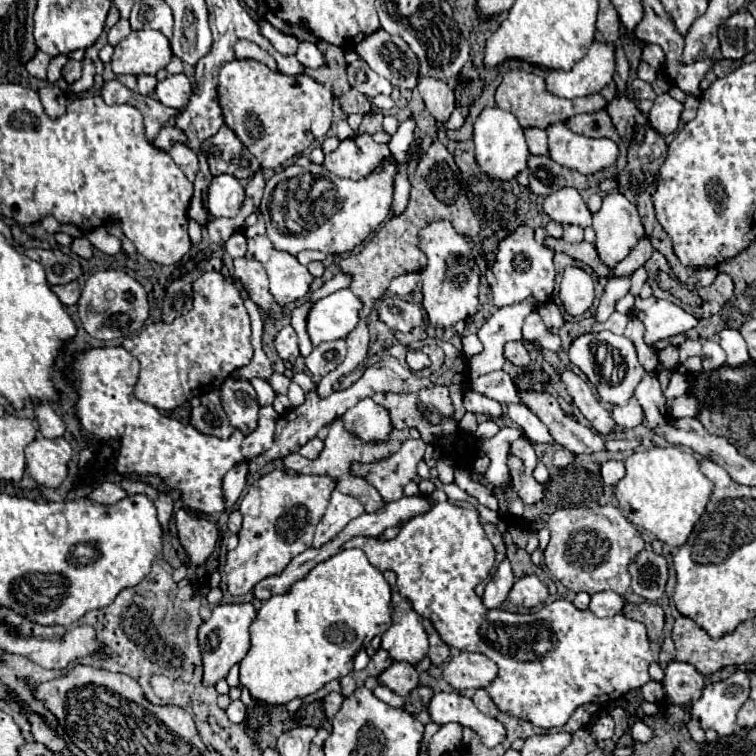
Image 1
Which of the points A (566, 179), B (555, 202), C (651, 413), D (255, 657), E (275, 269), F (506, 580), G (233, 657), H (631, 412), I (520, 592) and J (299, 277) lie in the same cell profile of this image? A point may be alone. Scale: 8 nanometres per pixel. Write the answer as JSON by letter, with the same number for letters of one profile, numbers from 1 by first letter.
{"A":1,"B":2,"C":3,"D":4,"E":5,"F":6,"G":7,"H":8,"I":9,"J":5}

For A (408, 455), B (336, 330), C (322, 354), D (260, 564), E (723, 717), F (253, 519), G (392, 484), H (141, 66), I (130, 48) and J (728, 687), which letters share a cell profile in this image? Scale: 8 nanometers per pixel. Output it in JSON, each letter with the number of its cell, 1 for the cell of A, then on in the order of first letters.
{"A":1,"B":2,"C":3,"D":4,"E":5,"F":4,"G":1,"H":6,"I":6,"J":5}

